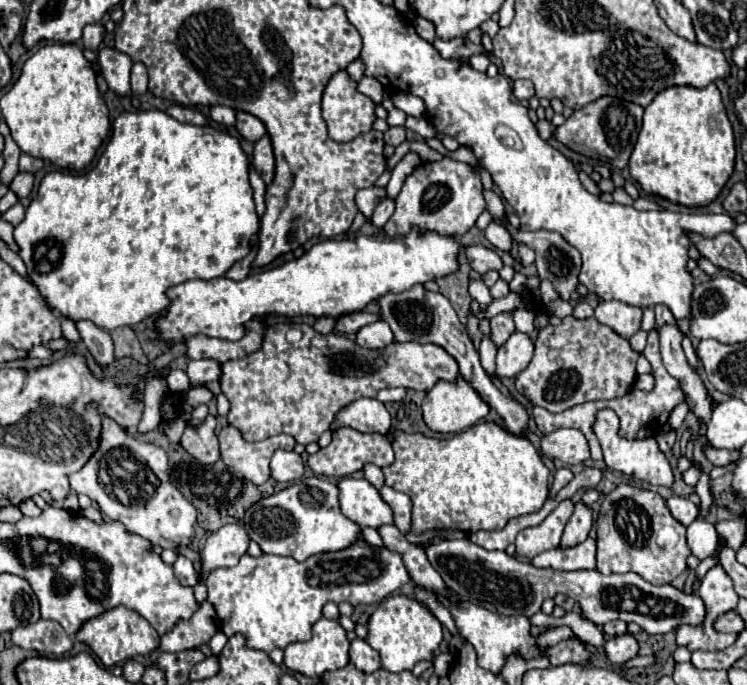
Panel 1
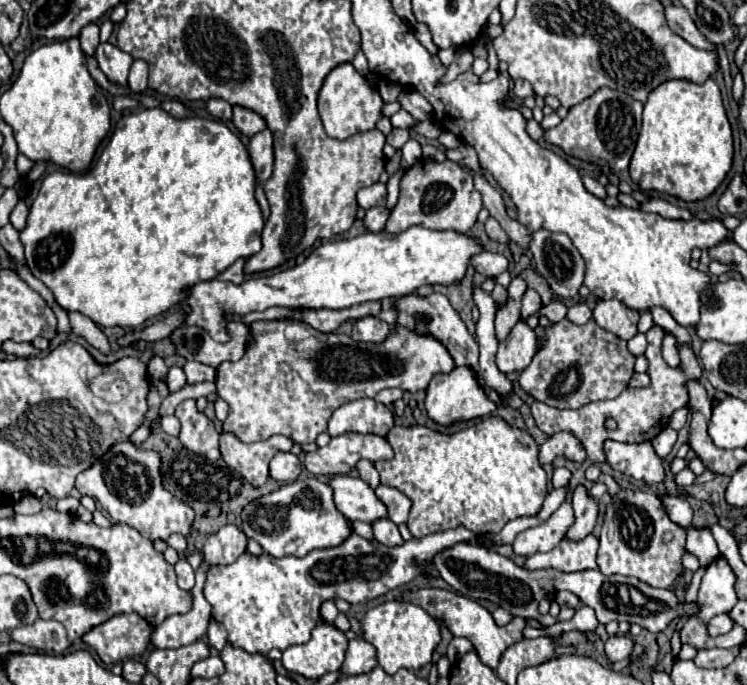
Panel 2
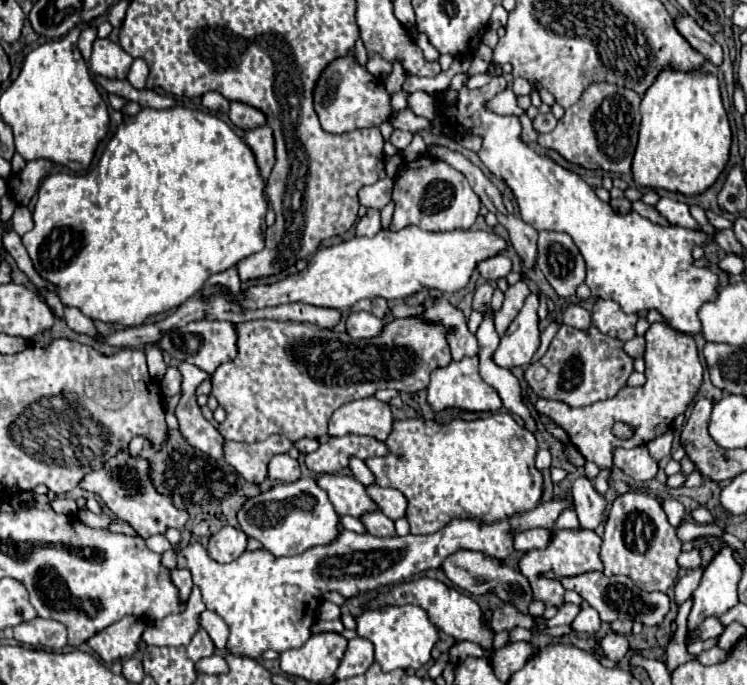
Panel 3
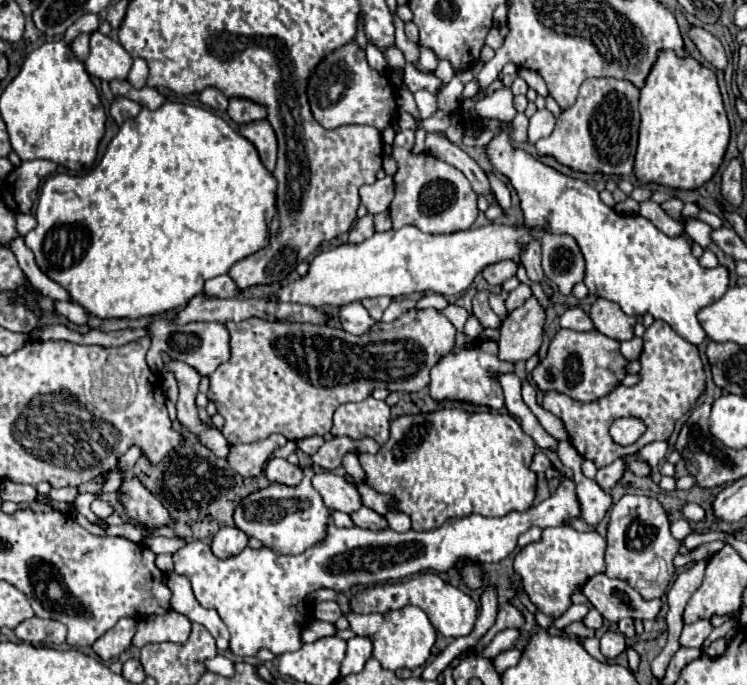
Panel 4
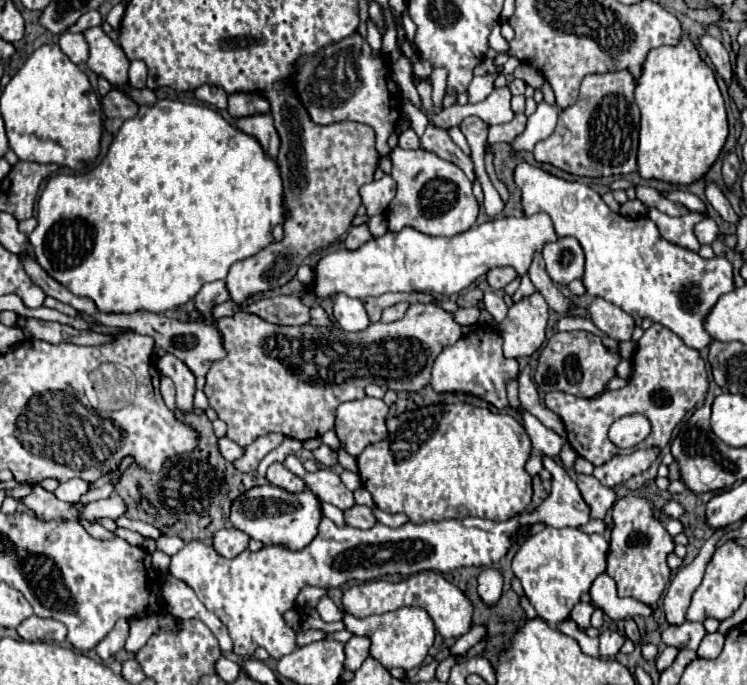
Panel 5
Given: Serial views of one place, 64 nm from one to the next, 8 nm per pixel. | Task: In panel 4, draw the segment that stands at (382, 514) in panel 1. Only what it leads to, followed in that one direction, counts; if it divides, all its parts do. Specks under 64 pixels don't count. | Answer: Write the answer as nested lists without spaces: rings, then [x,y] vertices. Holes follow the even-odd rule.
[[[316,472],[312,476],[312,486],[320,492],[328,508],[352,514],[362,506],[356,486],[348,484],[344,476],[338,476],[334,472]]]

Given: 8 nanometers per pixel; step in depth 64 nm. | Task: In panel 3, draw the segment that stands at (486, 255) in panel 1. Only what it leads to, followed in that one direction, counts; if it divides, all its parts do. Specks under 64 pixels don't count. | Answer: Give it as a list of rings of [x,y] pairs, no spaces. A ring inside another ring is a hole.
[[[494,256],[478,264],[478,272],[488,282],[498,282],[500,278],[506,278],[512,272],[512,262],[506,256]]]

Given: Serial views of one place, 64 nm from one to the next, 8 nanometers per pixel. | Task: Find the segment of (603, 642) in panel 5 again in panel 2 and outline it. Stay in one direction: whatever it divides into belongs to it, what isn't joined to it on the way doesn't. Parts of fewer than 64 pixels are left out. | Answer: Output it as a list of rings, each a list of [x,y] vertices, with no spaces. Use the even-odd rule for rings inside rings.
[[[610,636],[606,640],[606,656],[612,660],[612,662],[618,662],[618,660],[624,660],[632,654],[632,640],[630,636]]]

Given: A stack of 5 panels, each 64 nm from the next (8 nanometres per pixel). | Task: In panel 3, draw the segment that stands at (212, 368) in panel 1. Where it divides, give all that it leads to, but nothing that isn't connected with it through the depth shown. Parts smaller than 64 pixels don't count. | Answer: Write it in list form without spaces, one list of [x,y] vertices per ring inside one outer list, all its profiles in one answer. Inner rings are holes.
[[[180,362],[178,370],[182,374],[182,392],[180,392],[180,402],[174,412],[176,412],[176,418],[180,424],[180,432],[188,440],[188,444],[202,450],[210,458],[222,458],[224,456],[224,438],[202,416],[200,406],[196,404],[196,388],[200,382],[210,378],[210,374],[206,374],[204,370],[200,370],[188,362]]]

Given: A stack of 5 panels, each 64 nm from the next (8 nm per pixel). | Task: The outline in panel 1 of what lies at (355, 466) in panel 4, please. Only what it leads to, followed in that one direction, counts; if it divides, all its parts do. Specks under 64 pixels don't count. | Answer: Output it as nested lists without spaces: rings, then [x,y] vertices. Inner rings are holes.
[[[364,464],[362,472],[364,472],[364,478],[366,478],[376,490],[380,490],[380,488],[384,486],[384,474],[382,474],[382,470],[380,470],[376,464]]]

